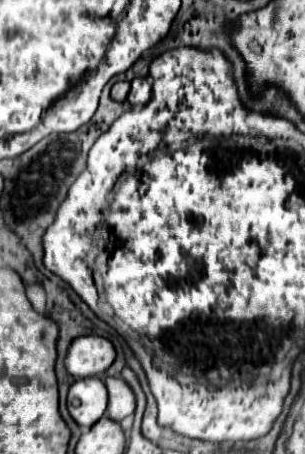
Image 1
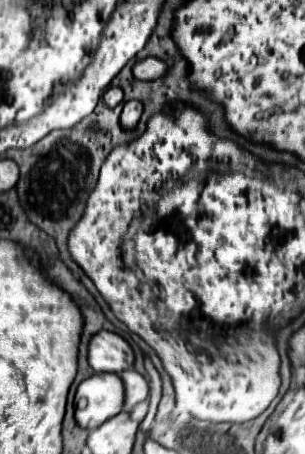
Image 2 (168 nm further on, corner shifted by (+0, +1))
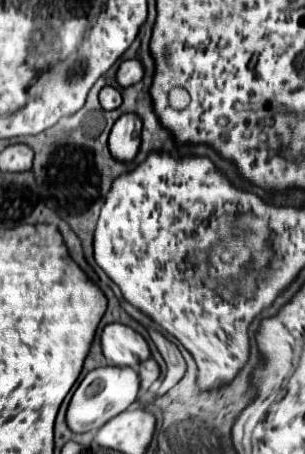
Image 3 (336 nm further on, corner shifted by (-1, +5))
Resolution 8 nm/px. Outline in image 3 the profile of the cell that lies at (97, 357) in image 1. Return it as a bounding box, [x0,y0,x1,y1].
[101,323,149,367]

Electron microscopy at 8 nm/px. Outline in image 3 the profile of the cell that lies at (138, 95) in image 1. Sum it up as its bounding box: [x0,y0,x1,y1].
[109,113,141,161]

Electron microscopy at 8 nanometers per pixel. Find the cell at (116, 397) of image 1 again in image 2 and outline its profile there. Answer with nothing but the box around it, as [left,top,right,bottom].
[120,371,148,407]

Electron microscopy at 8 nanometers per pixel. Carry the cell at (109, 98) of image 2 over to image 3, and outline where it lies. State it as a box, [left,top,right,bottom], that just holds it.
[99,87,121,111]

